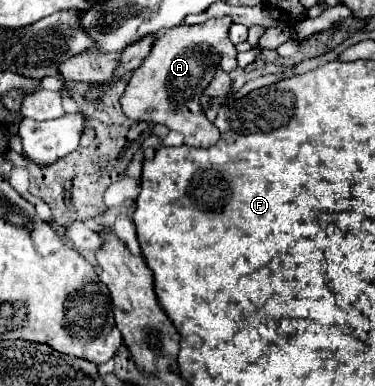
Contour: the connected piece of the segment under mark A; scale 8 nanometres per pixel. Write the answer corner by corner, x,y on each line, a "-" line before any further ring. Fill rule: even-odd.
223,16
223,18
213,18
207,20
205,24
199,26
185,26
181,24
179,28
171,28
171,32
163,32
157,36
151,54
143,60
143,64
133,70
133,76
121,96
121,108
123,114
127,114
127,118
137,120
137,122
153,122
153,124
163,124
169,130
177,130
185,136
185,144
189,146
197,146
197,148
209,148
213,144
217,144
219,140
219,130
215,128
215,124
211,124
205,118
205,112
201,108
201,96
207,88
207,84
213,80
215,70
225,70
225,72
233,72
237,68
237,50
229,40
229,26
231,26
231,18

